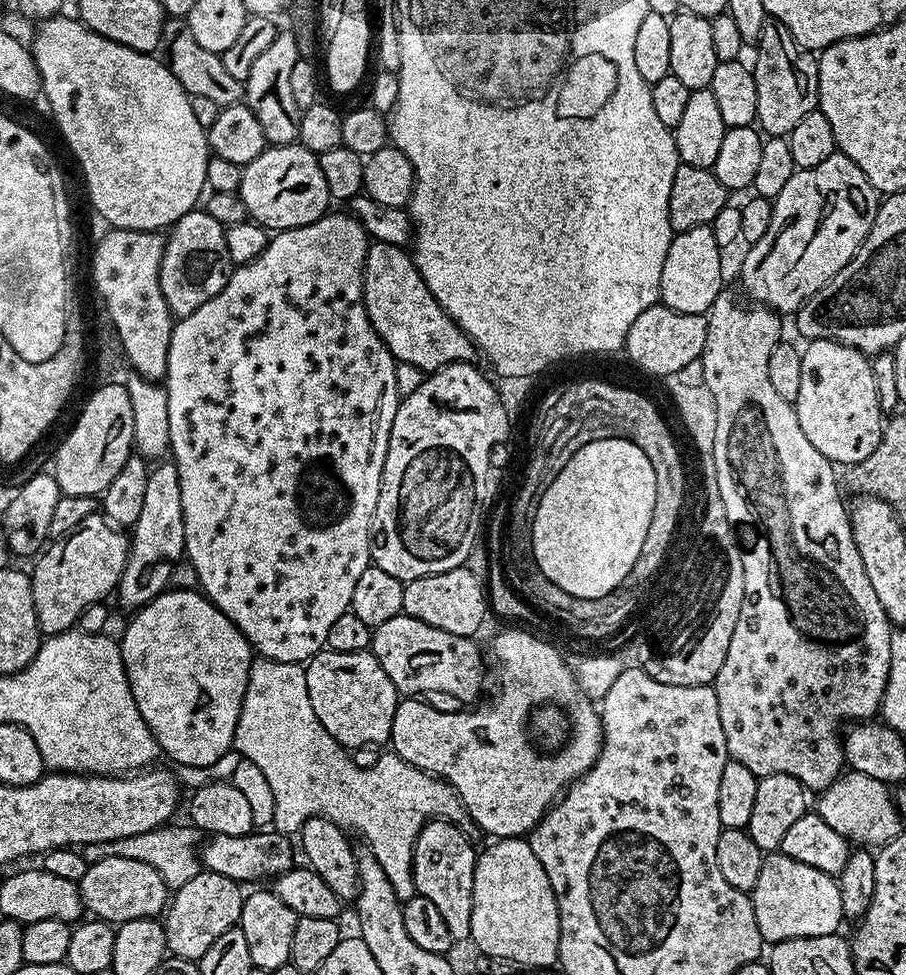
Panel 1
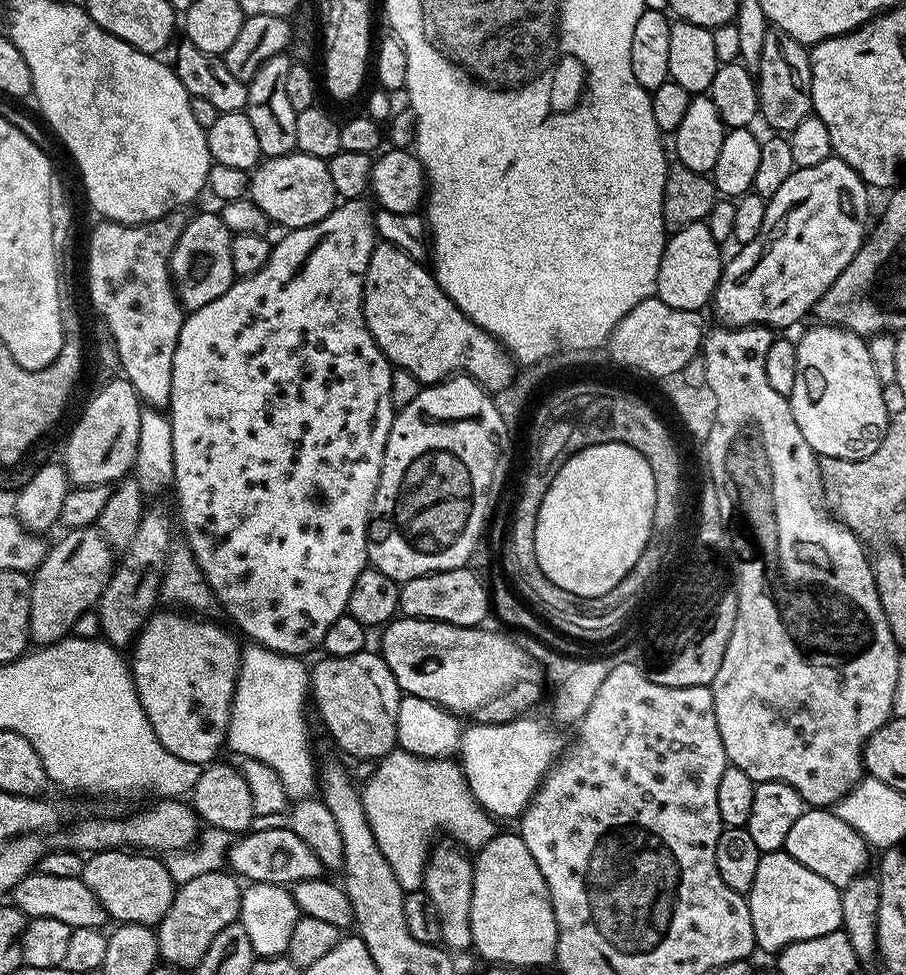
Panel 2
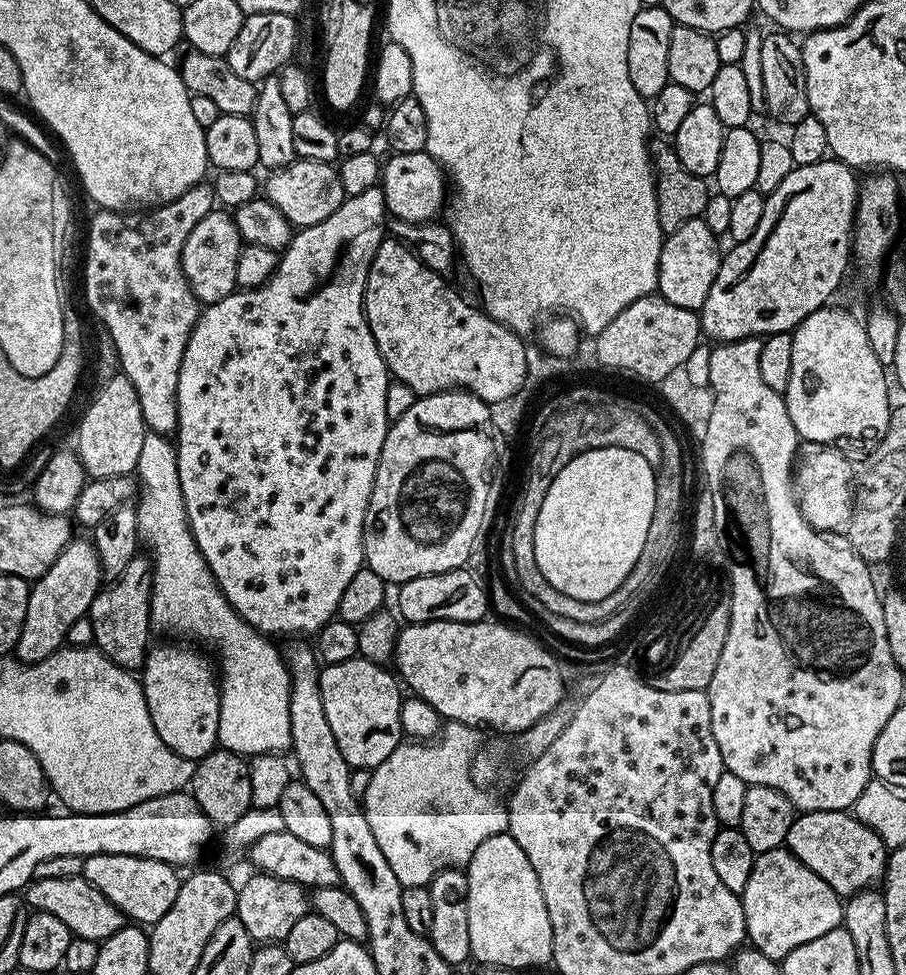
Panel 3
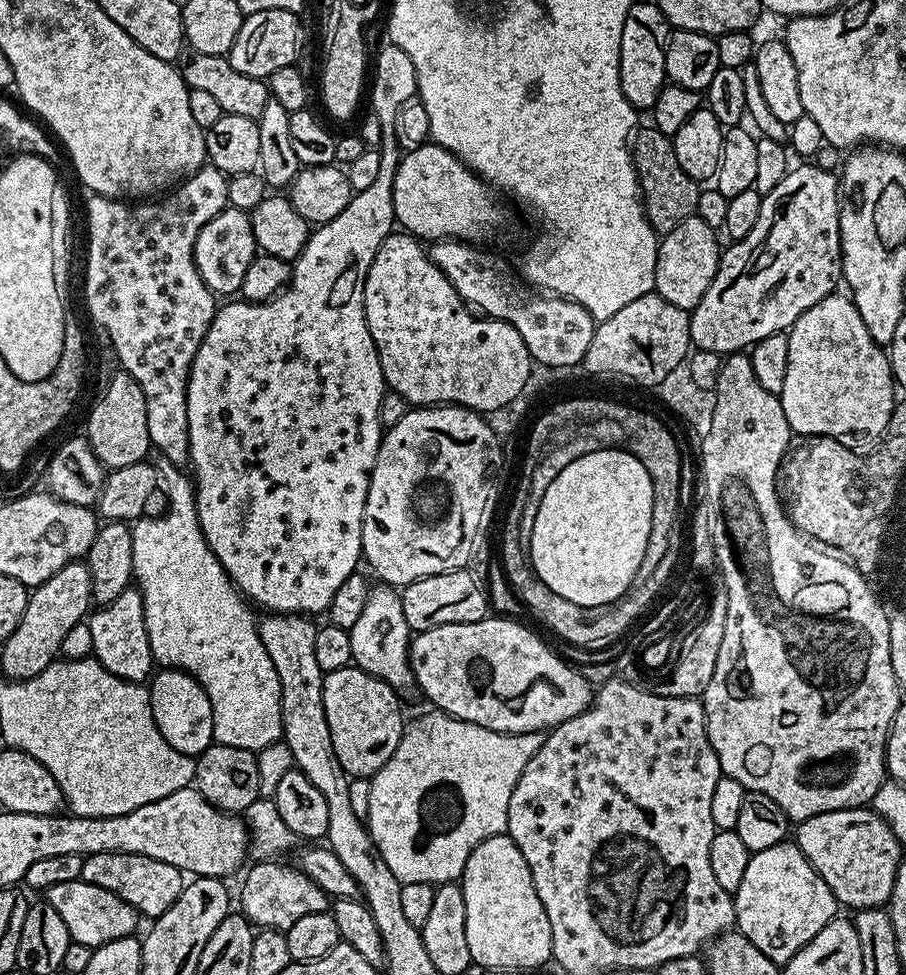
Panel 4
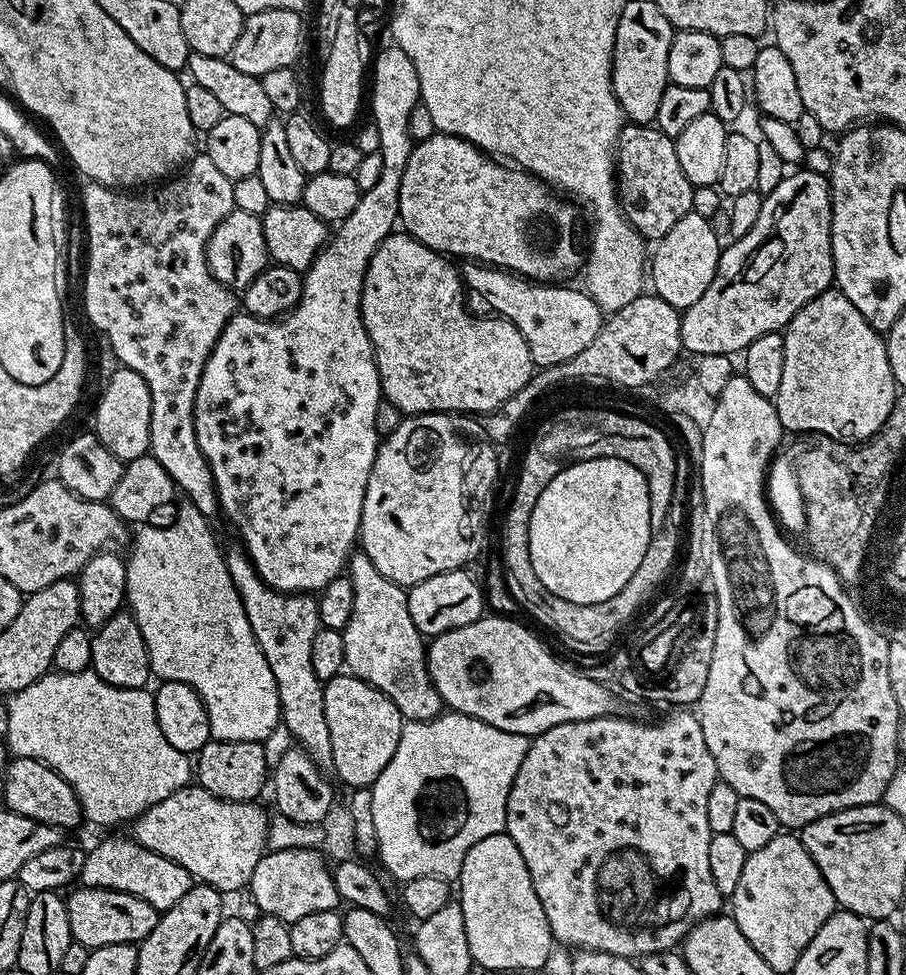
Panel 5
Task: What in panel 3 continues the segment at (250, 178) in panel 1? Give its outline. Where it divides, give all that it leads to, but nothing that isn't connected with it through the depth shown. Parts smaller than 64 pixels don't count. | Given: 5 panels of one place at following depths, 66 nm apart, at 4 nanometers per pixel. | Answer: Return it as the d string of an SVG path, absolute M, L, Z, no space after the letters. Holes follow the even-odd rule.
M297 158L290 166L277 168L266 180L266 199L297 229L309 228L318 222L326 222L338 206L346 199L342 190L342 178L335 163L327 164L317 160L301 160Z

